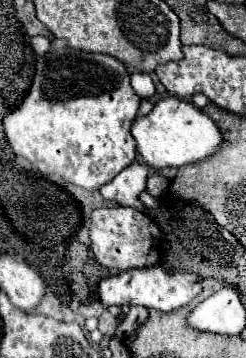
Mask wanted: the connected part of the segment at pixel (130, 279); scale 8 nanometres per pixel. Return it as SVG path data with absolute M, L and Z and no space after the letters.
M162 266L152 268L140 268L140 270L128 270L122 274L116 274L112 278L106 278L100 282L100 302L104 306L146 306L160 312L172 312L180 306L186 306L198 292L202 290L202 280L196 274L186 272L166 272Z

